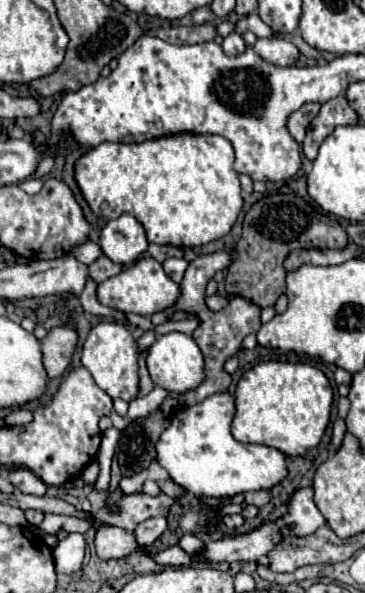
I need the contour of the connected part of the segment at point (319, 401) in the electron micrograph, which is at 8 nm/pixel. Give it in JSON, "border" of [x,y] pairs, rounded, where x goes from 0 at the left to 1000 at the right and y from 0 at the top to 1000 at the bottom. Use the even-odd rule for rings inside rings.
{"border":[[[715,610],[677,624],[644,658],[644,705],[633,715],[638,739],[682,749],[721,749],[737,755],[759,755],[792,772],[825,772],[841,759],[863,755],[904,712],[907,685],[915,661],[901,651],[890,631],[847,614],[792,614],[792,610]]]}

